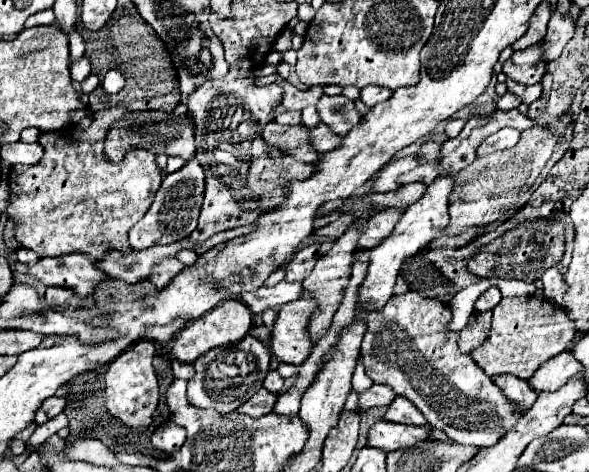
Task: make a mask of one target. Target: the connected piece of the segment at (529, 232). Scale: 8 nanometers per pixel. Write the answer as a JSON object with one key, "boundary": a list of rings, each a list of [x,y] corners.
{"boundary":[[[527,221],[517,229],[503,233],[499,239],[485,245],[471,261],[469,271],[477,277],[499,277],[499,279],[519,279],[525,283],[535,283],[541,275],[563,259],[565,225],[561,221]]]}

